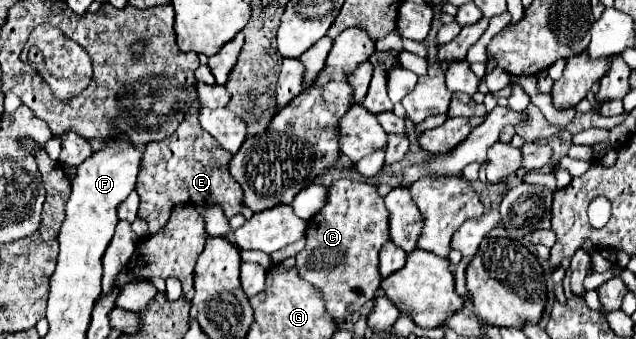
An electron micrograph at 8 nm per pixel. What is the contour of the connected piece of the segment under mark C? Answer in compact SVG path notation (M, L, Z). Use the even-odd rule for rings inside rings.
M350 179L332 181L326 205L310 219L306 247L296 255L296 271L318 289L334 321L354 315L364 303L374 299L382 281L378 273L378 251L388 239L388 209L376 193L376 185Z

